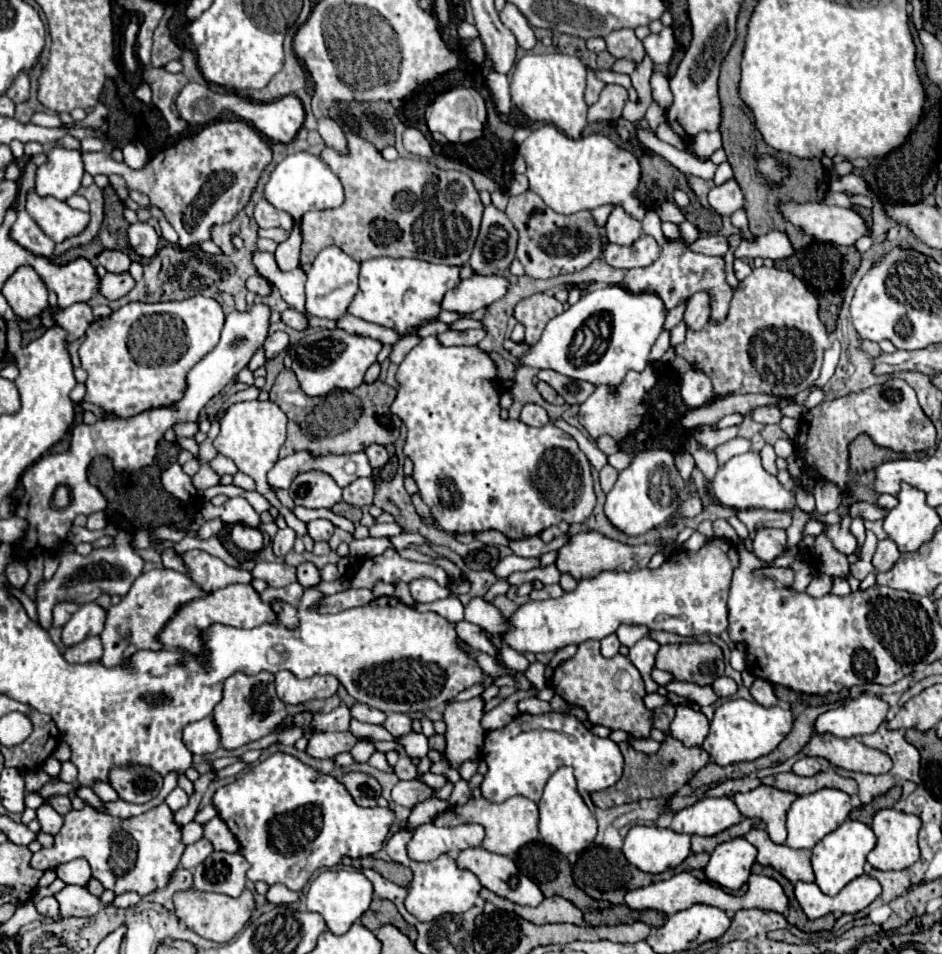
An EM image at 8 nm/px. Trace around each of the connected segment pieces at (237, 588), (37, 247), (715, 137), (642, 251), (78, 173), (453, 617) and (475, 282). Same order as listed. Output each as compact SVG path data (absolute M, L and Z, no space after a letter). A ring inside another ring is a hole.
M236 583L236 585L228 585L220 591L208 593L208 597L192 599L192 601L180 605L176 615L160 631L158 641L166 649L180 647L180 649L186 649L190 653L200 653L202 651L200 631L208 629L212 623L224 623L224 625L232 625L232 627L256 627L256 625L262 625L264 621L276 623L276 613L272 611L272 607L268 603L260 601L260 597L252 585Z
M18 215L18 221L12 225L10 235L18 245L32 251L36 257L46 257L50 261L54 259L56 243L36 225L30 215Z
M714 131L714 133L700 133L696 135L694 139L694 149L698 155L704 155L704 157L710 157L716 149L722 147L722 139L720 139L720 133Z
M642 235L638 241L634 241L628 247L622 245L604 245L602 257L612 265L620 269L632 269L632 267L646 267L652 265L660 257L660 247L656 247L654 237Z
M52 147L48 151L48 163L38 167L36 193L40 197L50 195L60 201L66 201L78 191L82 175L84 175L84 163L80 151Z
M449 596L448 599L441 599L430 605L418 603L416 609L420 611L436 611L440 616L448 619L452 623L464 620L464 606L455 596Z
M474 275L466 281L460 281L456 289L450 289L444 295L440 307L446 311L470 315L504 297L506 291L508 291L508 281L502 275L490 275L490 277Z

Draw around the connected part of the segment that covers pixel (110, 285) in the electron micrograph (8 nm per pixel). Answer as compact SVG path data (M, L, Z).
M106 273L106 277L100 283L100 295L104 295L108 301L116 301L126 293L130 293L132 289L134 289L134 279L130 277L130 273L122 275Z

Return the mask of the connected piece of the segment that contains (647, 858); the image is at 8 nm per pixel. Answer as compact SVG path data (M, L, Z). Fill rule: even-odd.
M632 825L622 847L626 859L646 873L662 873L678 867L690 851L690 835L672 829Z

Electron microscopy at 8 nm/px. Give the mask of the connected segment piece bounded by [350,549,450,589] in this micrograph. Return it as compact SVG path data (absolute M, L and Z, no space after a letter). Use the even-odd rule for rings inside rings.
M386 549L378 557L370 559L360 559L358 571L352 573L350 583L352 587L366 587L372 589L376 581L386 581L386 583L396 583L396 581L414 581L420 577L434 579L440 587L446 587L450 583L450 575L432 563L414 563L402 559L394 549Z

